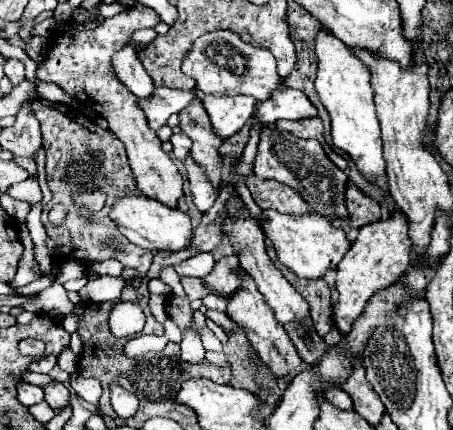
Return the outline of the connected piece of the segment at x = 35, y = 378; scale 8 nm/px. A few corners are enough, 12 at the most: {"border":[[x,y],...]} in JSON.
{"border":[[26,371],[21,375],[24,382],[39,387],[51,382],[49,375]]}

